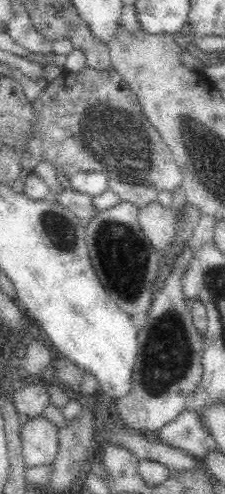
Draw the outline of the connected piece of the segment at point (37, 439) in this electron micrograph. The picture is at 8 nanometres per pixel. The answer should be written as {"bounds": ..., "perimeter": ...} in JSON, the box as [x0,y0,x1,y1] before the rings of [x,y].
{"bounds":[20,415,58,468],"perimeter":[[[38,415],[22,425],[20,441],[25,464],[29,468],[54,462],[58,453],[58,431],[47,418]]]}

